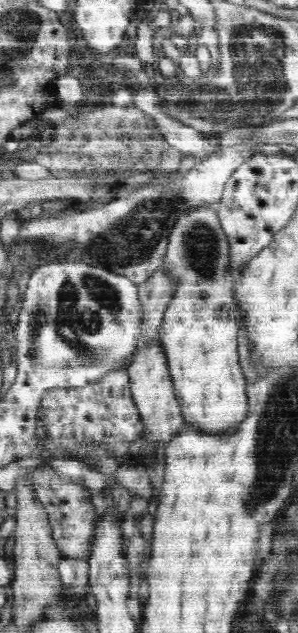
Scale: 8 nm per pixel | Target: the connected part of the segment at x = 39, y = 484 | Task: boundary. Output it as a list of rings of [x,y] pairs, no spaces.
[[[49,466],[41,470],[35,470],[33,477],[35,478],[35,487],[38,498],[44,503],[52,532],[59,551],[63,558],[88,560],[89,558],[89,542],[92,540],[96,527],[94,505],[91,501],[82,501],[82,489],[80,486],[70,482],[62,481]]]

